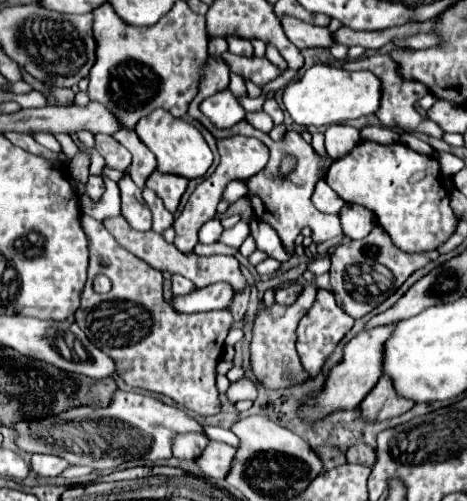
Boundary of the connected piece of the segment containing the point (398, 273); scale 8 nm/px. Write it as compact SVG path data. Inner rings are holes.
M374 226L366 238L348 240L334 248L330 266L330 286L338 306L348 316L362 318L368 312L372 312L378 304L382 304L388 296L392 296L414 270L424 268L438 256L440 254L436 250L426 254L406 254L390 242L390 236L380 226Z

